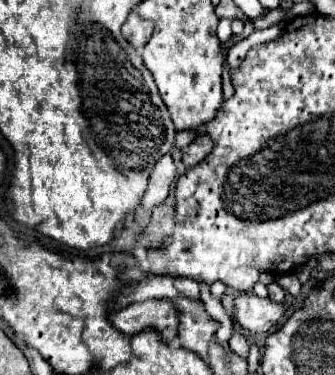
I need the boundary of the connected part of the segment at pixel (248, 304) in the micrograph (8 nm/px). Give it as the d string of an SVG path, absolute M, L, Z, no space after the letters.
M251 292L239 294L233 300L233 322L249 334L265 334L273 330L285 316L285 306L269 298L259 298Z

